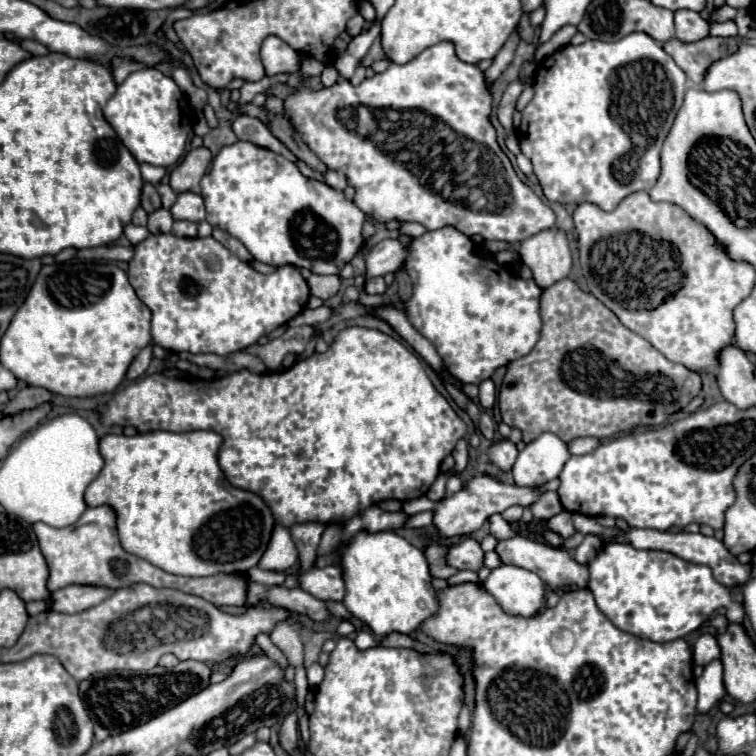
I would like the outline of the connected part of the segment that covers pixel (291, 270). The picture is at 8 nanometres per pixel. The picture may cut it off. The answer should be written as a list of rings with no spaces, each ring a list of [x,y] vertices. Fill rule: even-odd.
[[[150,234],[144,242],[134,246],[128,280],[134,286],[140,302],[152,312],[152,340],[170,352],[212,352],[226,356],[230,352],[248,348],[260,336],[270,334],[290,318],[300,314],[308,302],[308,284],[296,266],[282,266],[272,274],[260,274],[250,264],[242,262],[234,252],[210,238],[178,238],[170,234]]]

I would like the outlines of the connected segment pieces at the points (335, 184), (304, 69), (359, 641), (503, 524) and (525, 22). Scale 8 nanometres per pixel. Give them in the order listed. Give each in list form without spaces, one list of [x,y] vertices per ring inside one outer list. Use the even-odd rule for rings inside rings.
[[[326,170],[324,178],[326,178],[326,184],[332,186],[334,190],[344,190],[344,188],[348,186],[346,174],[342,174],[342,172],[338,172],[338,170]]]
[[[305,57],[300,66],[302,80],[320,75],[326,66],[326,64],[322,64],[322,62],[318,62],[312,57]]]
[[[358,632],[356,638],[354,638],[354,644],[358,646],[358,650],[368,650],[368,648],[374,648],[376,646],[376,640],[370,632]]]
[[[494,514],[494,516],[490,518],[490,532],[492,532],[498,540],[512,538],[512,536],[518,534],[516,530],[512,530],[512,526],[510,526],[510,524],[500,516],[500,514]]]
[[[528,12],[522,14],[522,20],[520,20],[520,24],[518,24],[518,34],[520,34],[520,38],[526,40],[526,42],[532,42],[532,40],[534,40],[534,26],[530,24],[530,14],[528,14]]]

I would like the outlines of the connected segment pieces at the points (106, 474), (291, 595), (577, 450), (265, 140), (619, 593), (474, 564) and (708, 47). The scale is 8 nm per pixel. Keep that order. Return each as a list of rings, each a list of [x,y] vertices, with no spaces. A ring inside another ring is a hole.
[[[192,430],[192,432],[146,432],[146,434],[134,434],[134,436],[124,436],[124,434],[106,434],[104,438],[100,438],[100,454],[104,458],[104,468],[102,472],[92,480],[92,484],[86,488],[84,500],[90,508],[96,506],[110,506],[116,514],[116,526],[118,526],[118,534],[120,534],[120,544],[126,552],[140,556],[144,560],[148,560],[150,564],[170,572],[170,574],[178,574],[178,576],[212,576],[212,574],[220,574],[220,572],[248,572],[250,568],[254,568],[258,564],[258,560],[262,558],[268,542],[270,542],[270,530],[274,526],[274,518],[270,508],[262,502],[260,496],[234,488],[228,484],[228,480],[224,478],[220,466],[218,466],[218,448],[222,444],[222,436],[212,432],[212,430]]]
[[[250,582],[246,606],[258,602],[260,598],[270,600],[274,606],[282,606],[282,608],[288,608],[292,612],[304,614],[304,616],[308,616],[316,622],[324,622],[324,620],[330,618],[328,606],[322,600],[314,598],[312,594],[306,594],[302,588],[288,590],[288,588],[282,588],[282,586],[262,586],[262,584]]]
[[[578,438],[574,442],[570,442],[570,452],[572,454],[590,454],[590,450],[598,448],[602,442],[598,438]]]
[[[238,116],[232,120],[232,130],[238,136],[238,140],[248,140],[254,142],[262,148],[268,148],[272,152],[278,152],[282,156],[286,156],[292,162],[298,162],[298,158],[278,140],[270,134],[270,130],[258,120],[258,118],[250,118],[250,116]]]
[[[606,544],[588,566],[588,588],[598,608],[624,632],[640,638],[668,642],[694,632],[716,608],[726,608],[730,622],[744,623],[742,605],[730,598],[728,588],[714,580],[712,570],[686,562],[670,552],[636,550],[628,544]]]
[[[466,538],[458,544],[452,544],[446,552],[446,564],[452,566],[452,568],[458,568],[458,570],[480,570],[482,566],[482,548],[476,540],[472,538]]]
[[[672,38],[670,42],[664,42],[662,48],[666,54],[674,58],[674,62],[686,72],[686,76],[702,84],[702,78],[706,74],[706,68],[736,50],[738,42],[736,38],[702,38],[698,42],[678,42],[678,38]]]

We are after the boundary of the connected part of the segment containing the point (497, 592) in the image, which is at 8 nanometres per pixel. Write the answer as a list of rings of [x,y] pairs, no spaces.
[[[502,564],[494,568],[482,586],[508,614],[534,616],[544,606],[546,584],[538,574],[520,566]]]

